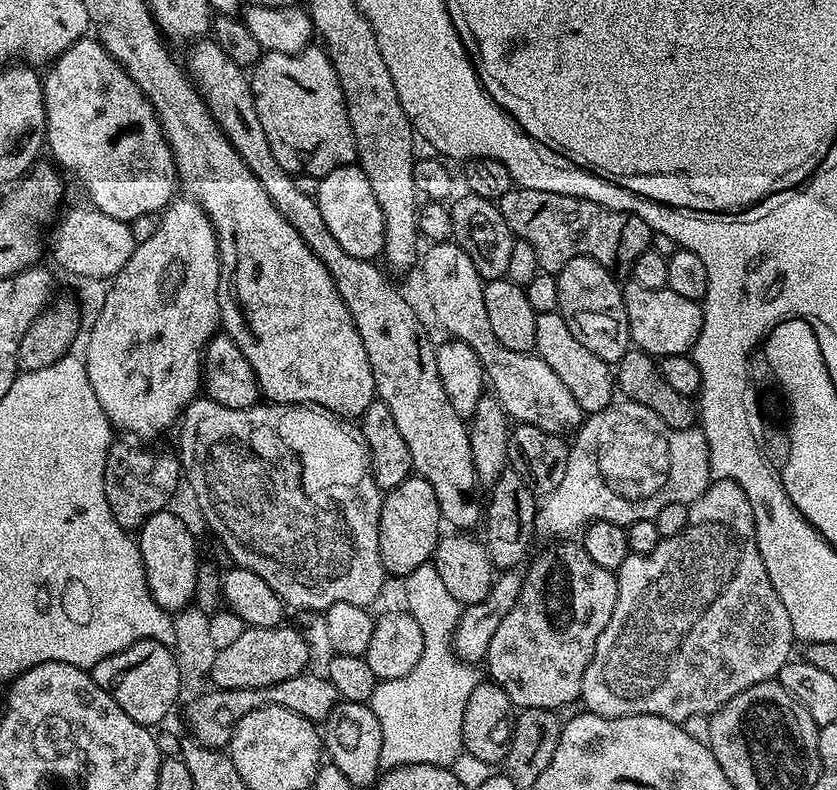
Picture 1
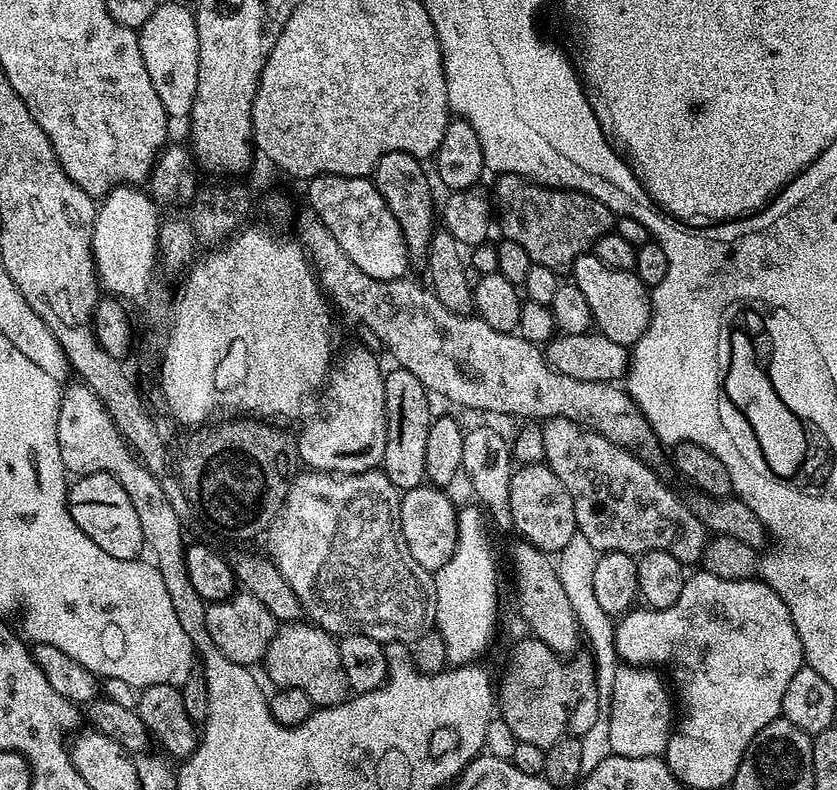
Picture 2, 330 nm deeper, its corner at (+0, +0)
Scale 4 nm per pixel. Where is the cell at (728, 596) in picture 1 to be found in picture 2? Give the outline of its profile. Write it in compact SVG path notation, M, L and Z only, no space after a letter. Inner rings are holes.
M621 666L612 679L610 702L610 746L613 756L626 758L663 757L668 738L674 731L672 700L668 688L660 681L659 671L648 666Z

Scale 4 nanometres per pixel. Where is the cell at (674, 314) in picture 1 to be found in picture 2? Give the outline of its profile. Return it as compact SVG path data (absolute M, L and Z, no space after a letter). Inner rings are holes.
M591 254L579 256L570 269L571 283L582 290L586 302L590 305L590 314L595 331L600 332L610 342L618 342L625 346L634 346L648 329L652 321L652 302L650 289L636 276L635 271L623 272L610 270L598 262Z

